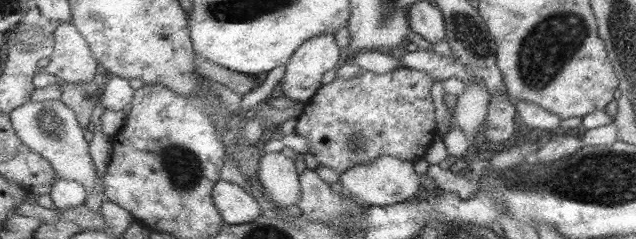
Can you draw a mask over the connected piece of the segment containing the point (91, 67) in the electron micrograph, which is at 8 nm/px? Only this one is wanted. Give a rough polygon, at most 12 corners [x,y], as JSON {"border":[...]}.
{"border":[[60,23],[55,52],[40,73],[87,85],[100,73],[89,43]]}

